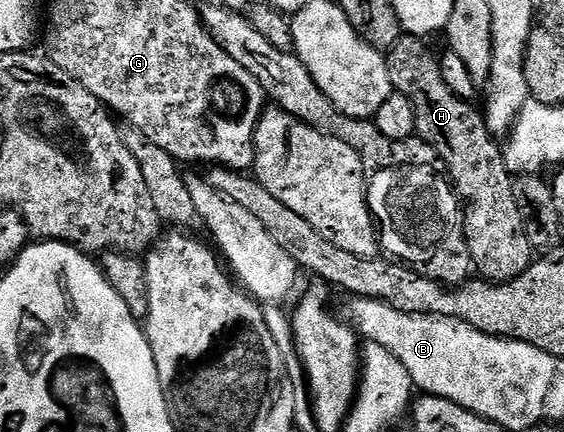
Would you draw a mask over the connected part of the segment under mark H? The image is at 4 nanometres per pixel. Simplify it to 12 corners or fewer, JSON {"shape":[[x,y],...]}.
{"shape":[[404,34],[390,82],[444,163],[475,271],[534,263],[514,176],[485,113]]}

